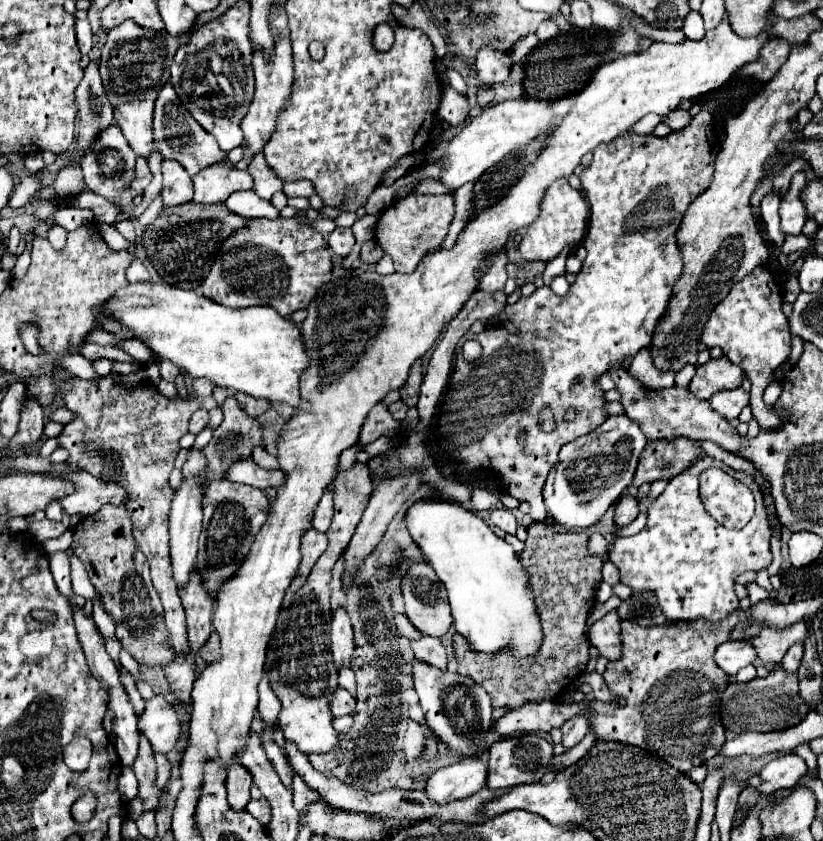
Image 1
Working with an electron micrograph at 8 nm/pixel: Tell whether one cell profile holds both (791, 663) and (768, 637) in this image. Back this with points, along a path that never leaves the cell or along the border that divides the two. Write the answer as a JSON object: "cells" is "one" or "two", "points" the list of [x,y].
{"cells":"two","points":[[780,665],[784,660],[787,650],[789,650],[789,648],[791,648],[793,644],[804,643]]}

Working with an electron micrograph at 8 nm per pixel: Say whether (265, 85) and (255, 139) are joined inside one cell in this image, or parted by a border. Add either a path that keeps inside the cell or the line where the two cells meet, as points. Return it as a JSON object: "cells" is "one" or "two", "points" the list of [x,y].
{"cells":"one","points":[[259,123],[253,130]]}

